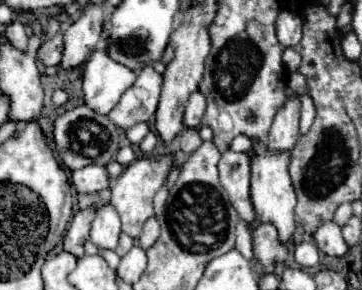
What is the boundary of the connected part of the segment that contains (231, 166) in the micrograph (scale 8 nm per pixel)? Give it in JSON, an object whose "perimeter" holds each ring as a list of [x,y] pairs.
{"perimeter":[[[233,150],[223,152],[219,160],[219,178],[239,218],[251,224],[255,218],[255,210],[249,200],[249,156],[245,152]]]}

